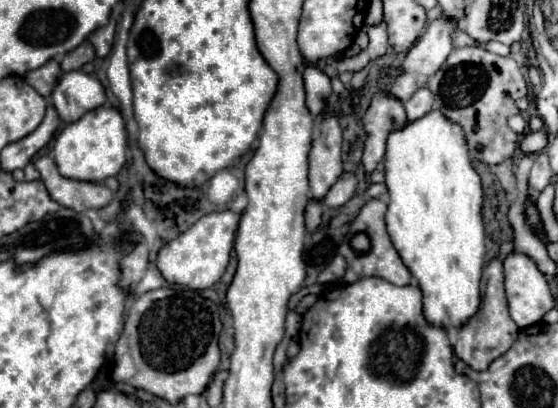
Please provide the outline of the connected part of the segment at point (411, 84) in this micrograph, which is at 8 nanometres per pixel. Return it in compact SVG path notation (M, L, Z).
M437 19L433 21L425 35L407 51L399 77L391 81L389 93L393 97L399 97L399 101L407 101L419 85L427 85L427 79L439 71L443 61L449 57L453 51L451 45L451 31L457 27L457 23L447 21L447 19Z

